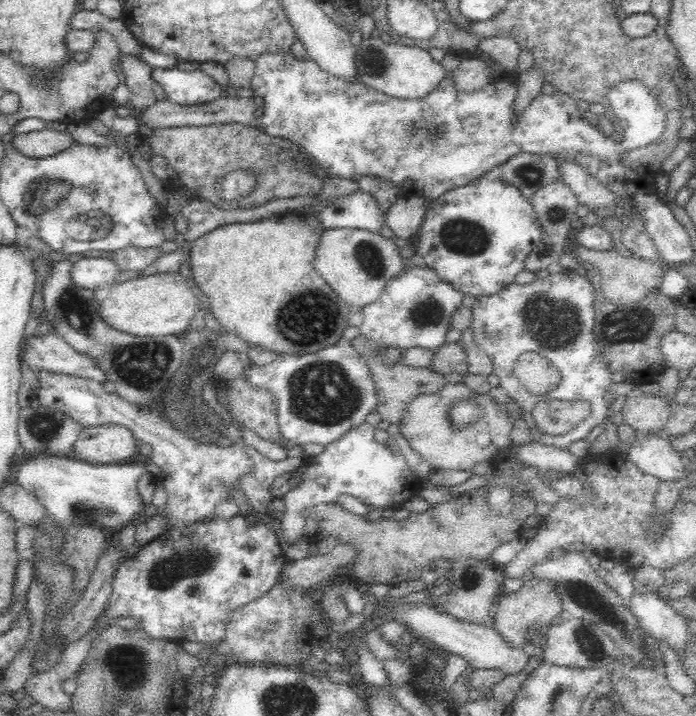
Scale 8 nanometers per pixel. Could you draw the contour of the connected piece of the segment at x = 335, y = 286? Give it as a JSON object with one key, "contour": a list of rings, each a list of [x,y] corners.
{"contour":[[[358,228],[326,230],[320,236],[316,250],[318,276],[328,282],[328,286],[346,306],[358,310],[364,310],[366,306],[376,302],[382,296],[386,284],[390,284],[390,280],[408,270],[408,266],[410,262],[400,256],[400,248],[394,244],[394,240],[384,238],[382,234],[374,234],[370,230]]]}

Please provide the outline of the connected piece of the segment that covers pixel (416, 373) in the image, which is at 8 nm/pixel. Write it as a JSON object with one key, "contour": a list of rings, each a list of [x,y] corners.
{"contour":[[[358,336],[352,340],[352,346],[358,348],[358,352],[362,352],[362,356],[368,358],[368,366],[372,370],[372,378],[376,382],[376,388],[378,388],[378,408],[376,412],[382,416],[382,420],[390,422],[392,428],[396,430],[400,420],[404,418],[406,414],[406,408],[410,406],[410,402],[422,394],[434,394],[438,392],[440,388],[444,388],[448,382],[446,382],[446,376],[440,374],[440,372],[434,372],[432,368],[416,368],[416,366],[406,366],[404,362],[402,364],[394,364],[394,366],[386,366],[386,364],[380,364],[380,356],[378,356],[378,346],[374,346],[374,342],[370,342],[368,338],[364,336]]]}

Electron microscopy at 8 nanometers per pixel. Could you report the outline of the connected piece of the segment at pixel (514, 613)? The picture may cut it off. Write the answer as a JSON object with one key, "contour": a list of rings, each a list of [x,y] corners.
{"contour":[[[530,576],[524,580],[524,586],[510,594],[510,592],[502,592],[500,598],[496,600],[496,608],[492,612],[494,618],[494,628],[512,644],[512,646],[522,646],[528,638],[528,630],[532,626],[534,628],[546,628],[554,618],[564,616],[564,604],[562,598],[558,594],[556,588],[556,580],[550,578],[536,578]]]}

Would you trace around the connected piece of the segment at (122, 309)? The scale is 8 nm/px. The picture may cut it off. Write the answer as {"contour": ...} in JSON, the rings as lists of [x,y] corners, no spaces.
{"contour":[[[154,274],[134,278],[122,284],[114,284],[108,290],[110,294],[100,302],[98,314],[106,326],[130,336],[182,336],[190,328],[192,318],[202,314],[200,298],[194,296],[180,274]]]}

